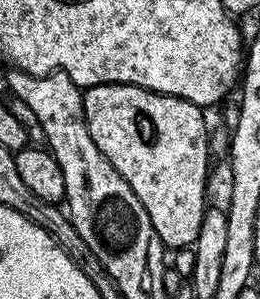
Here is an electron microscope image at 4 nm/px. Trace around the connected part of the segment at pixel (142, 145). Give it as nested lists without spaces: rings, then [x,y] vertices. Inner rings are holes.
[[[89,85],[83,90],[83,95],[84,118],[88,124],[90,139],[94,139],[98,151],[102,151],[102,155],[106,155],[106,159],[118,171],[118,175],[122,175],[122,179],[126,179],[126,183],[130,183],[130,187],[134,191],[134,195],[138,195],[142,207],[146,207],[146,215],[150,215],[150,223],[154,223],[154,231],[158,231],[160,242],[172,251],[195,246],[206,208],[204,188],[208,185],[208,161],[210,162],[210,154],[208,152],[208,134],[210,129],[209,126],[204,126],[204,117],[200,114],[203,113],[201,106],[184,101],[180,97],[169,97],[166,93],[153,93],[152,90],[143,89],[137,85]]]

